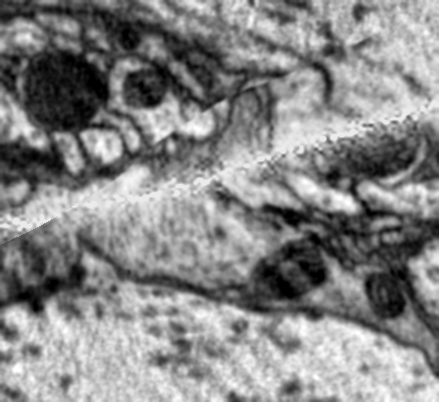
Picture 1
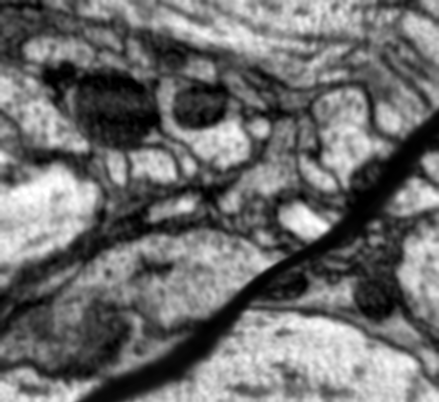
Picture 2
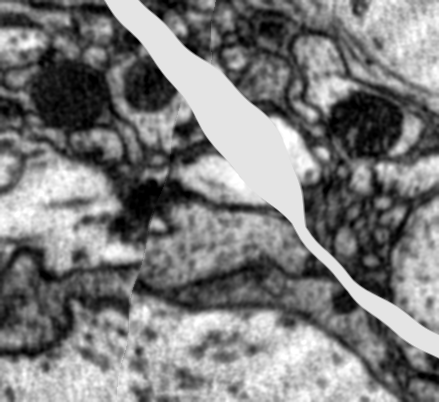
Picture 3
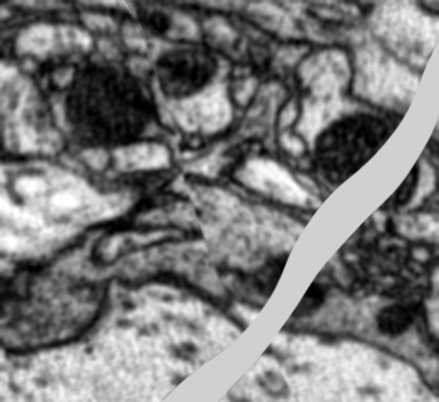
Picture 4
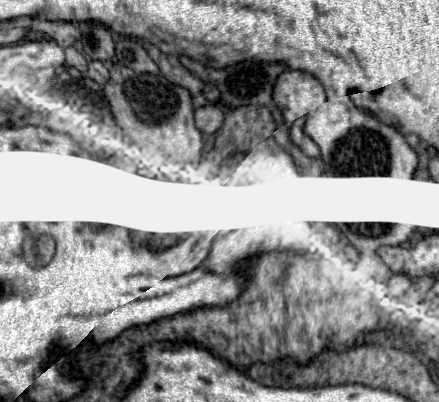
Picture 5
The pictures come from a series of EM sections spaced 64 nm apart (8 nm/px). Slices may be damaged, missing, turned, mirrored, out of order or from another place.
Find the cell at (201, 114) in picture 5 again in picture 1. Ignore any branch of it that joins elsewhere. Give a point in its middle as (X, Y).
(192, 110)

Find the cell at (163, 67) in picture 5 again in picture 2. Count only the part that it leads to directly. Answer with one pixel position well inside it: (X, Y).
(240, 88)

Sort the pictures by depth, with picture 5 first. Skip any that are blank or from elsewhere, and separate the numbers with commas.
5, 3, 4, 2, 1

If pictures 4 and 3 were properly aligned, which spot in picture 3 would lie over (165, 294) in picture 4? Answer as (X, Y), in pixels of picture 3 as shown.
(112, 326)

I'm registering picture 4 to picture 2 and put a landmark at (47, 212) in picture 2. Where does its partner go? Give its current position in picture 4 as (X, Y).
(18, 211)

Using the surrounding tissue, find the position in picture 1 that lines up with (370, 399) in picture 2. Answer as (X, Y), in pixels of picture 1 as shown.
(378, 396)

